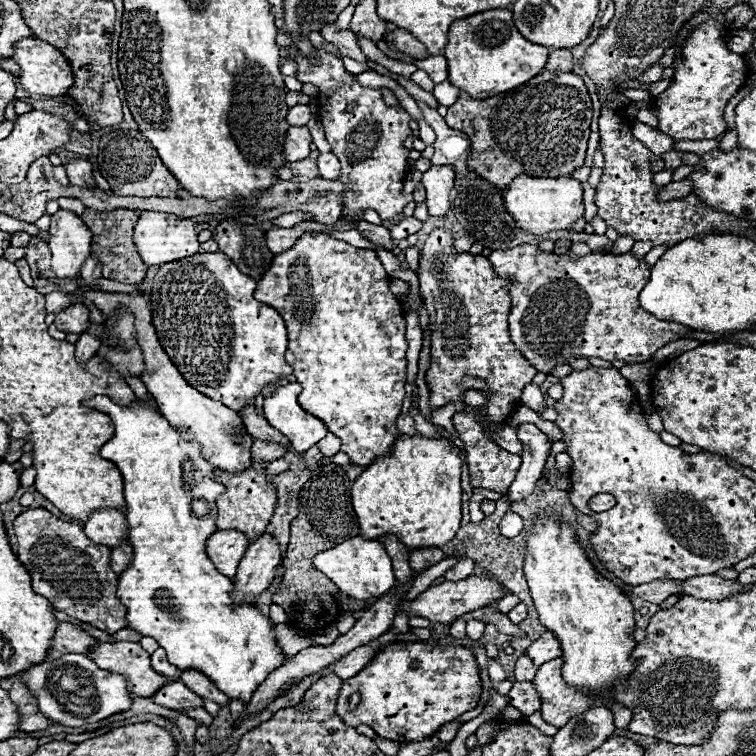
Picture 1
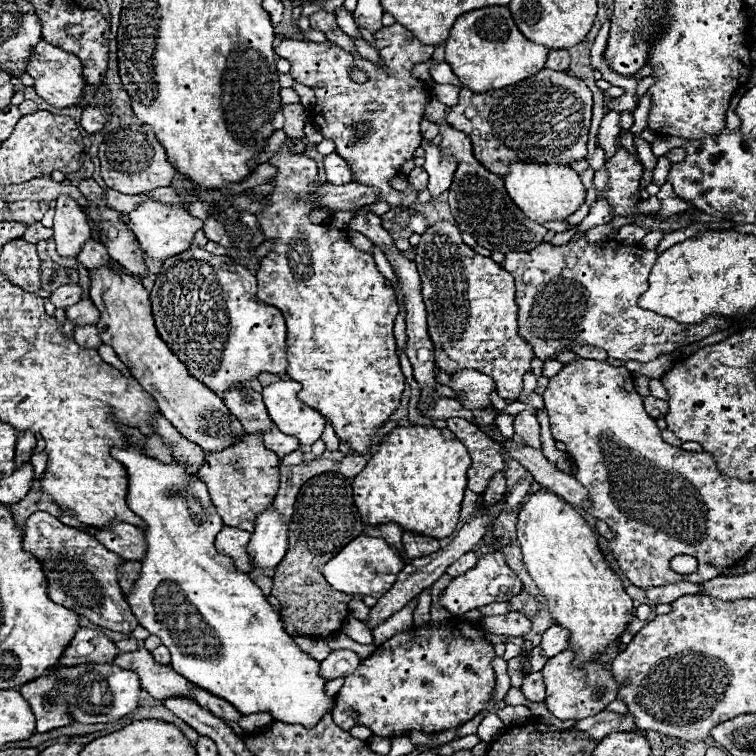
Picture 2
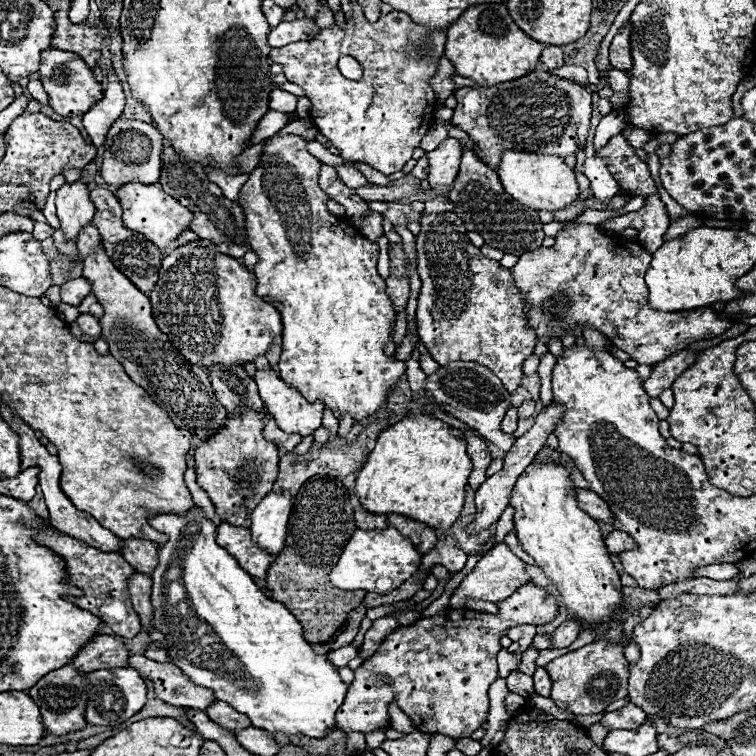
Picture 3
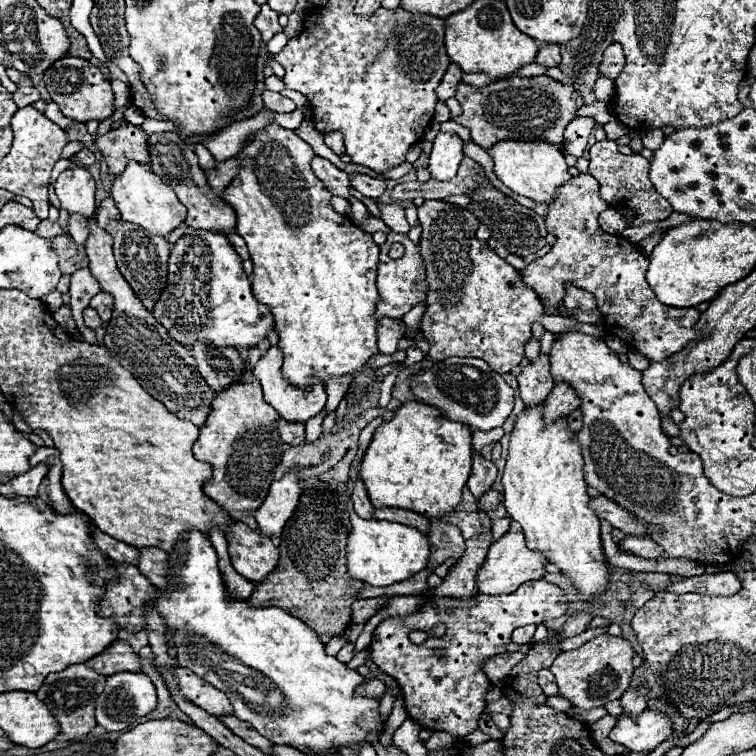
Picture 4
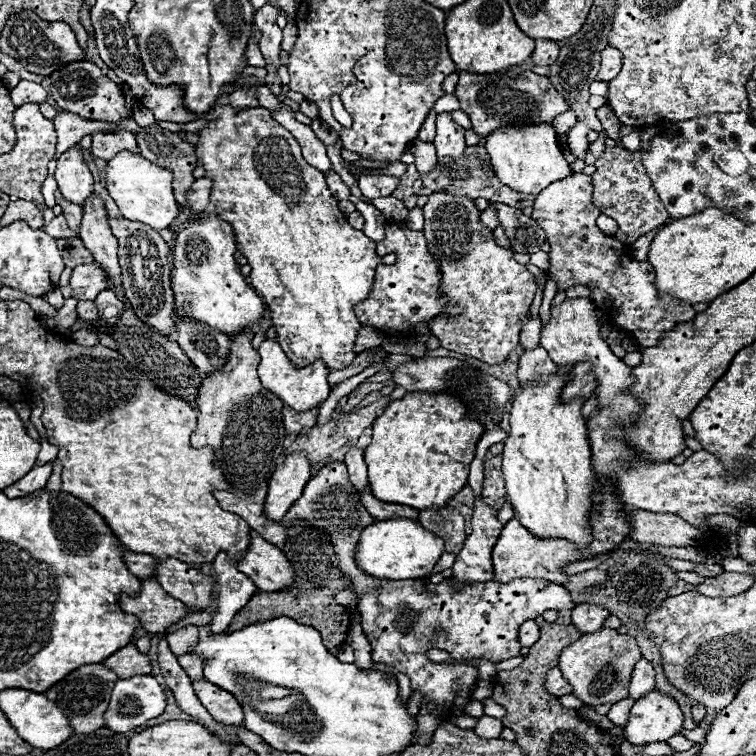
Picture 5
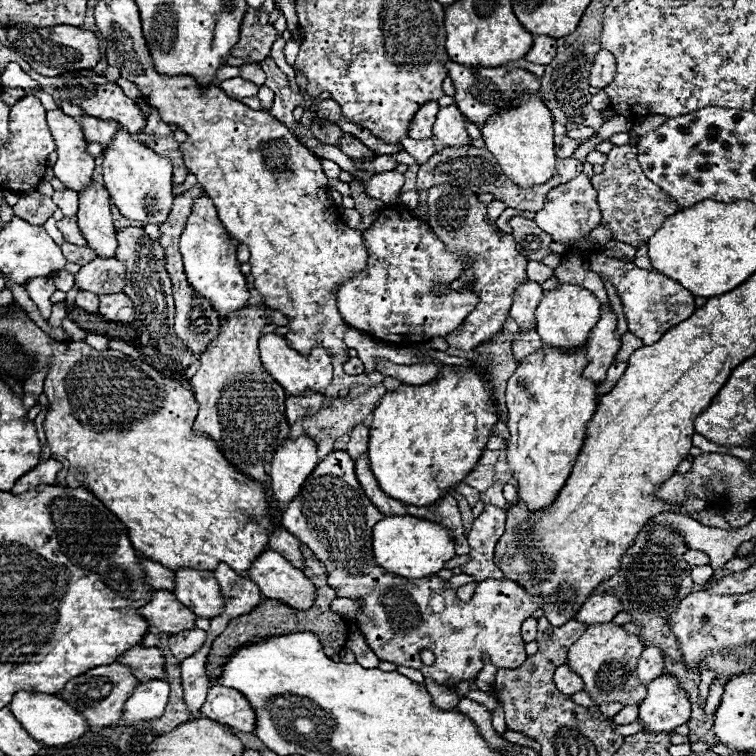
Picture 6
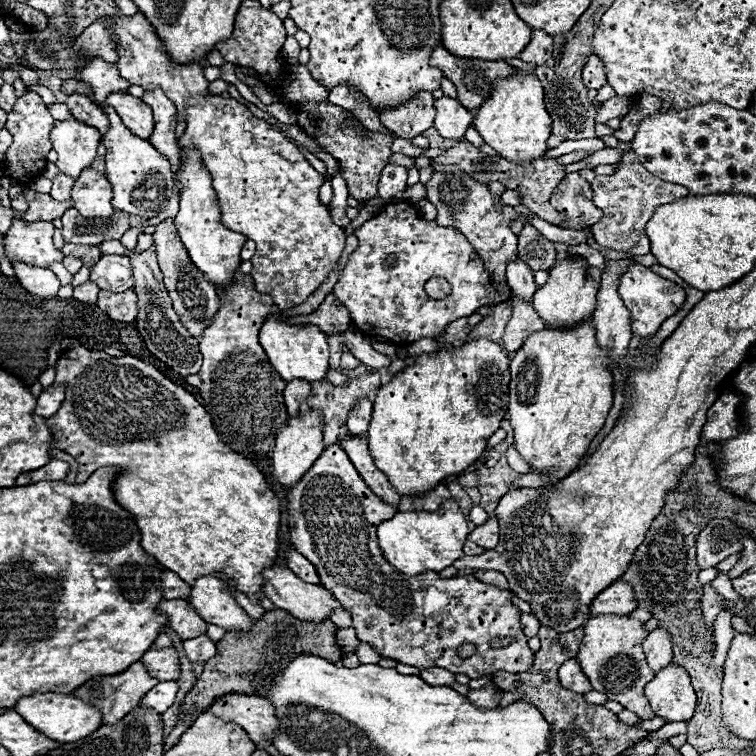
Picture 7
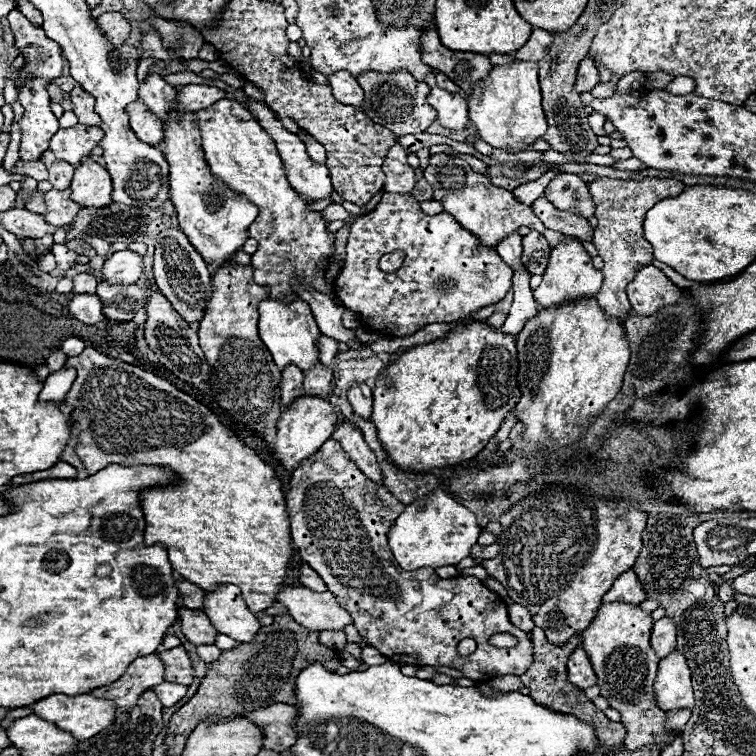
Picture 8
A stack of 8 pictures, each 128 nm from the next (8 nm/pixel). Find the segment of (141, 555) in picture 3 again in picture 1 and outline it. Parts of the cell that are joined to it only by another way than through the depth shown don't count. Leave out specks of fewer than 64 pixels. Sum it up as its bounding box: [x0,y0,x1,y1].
[84,510,130,546]

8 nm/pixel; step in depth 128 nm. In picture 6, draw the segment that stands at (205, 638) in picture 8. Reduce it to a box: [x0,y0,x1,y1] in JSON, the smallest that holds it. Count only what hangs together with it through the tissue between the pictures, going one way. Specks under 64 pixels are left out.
[140,590,196,634]

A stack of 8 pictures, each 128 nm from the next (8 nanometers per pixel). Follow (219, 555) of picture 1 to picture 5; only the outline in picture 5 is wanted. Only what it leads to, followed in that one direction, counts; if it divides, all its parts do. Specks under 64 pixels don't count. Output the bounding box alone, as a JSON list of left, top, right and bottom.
[236,530,294,592]

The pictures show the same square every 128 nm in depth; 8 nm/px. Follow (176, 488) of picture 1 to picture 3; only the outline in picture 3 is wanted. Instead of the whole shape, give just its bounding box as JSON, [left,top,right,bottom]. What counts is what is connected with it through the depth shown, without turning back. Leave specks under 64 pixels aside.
[150,508,348,738]

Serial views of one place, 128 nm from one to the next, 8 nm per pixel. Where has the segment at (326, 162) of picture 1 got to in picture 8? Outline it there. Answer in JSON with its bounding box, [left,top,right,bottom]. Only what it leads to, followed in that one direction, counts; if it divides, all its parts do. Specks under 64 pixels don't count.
[384,142,416,194]

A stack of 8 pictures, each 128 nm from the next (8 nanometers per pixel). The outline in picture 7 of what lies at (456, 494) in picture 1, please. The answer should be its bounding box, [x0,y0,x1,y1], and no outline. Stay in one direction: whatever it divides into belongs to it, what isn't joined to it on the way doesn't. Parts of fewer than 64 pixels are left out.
[366,338,510,494]

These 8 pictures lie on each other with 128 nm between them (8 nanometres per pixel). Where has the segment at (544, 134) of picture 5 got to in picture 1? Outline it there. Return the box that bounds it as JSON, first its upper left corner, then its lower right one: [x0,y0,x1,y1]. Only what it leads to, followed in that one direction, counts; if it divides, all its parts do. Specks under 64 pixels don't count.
[504,176,584,236]

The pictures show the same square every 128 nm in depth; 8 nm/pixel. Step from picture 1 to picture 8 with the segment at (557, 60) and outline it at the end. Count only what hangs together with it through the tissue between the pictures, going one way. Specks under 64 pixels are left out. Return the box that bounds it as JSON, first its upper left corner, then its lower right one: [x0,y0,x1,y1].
[514,28,552,62]

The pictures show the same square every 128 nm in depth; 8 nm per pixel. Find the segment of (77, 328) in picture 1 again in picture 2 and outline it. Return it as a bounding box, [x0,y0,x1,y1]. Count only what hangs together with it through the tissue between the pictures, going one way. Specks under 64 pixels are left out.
[66,298,100,326]

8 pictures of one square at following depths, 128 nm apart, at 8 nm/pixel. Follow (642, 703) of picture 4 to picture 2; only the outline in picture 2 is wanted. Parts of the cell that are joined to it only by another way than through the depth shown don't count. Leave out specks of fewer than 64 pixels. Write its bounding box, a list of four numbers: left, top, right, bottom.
[574,710,636,742]

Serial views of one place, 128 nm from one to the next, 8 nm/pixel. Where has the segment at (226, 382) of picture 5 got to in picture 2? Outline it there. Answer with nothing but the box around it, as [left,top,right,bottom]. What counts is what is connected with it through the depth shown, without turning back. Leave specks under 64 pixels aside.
[196,434,280,532]

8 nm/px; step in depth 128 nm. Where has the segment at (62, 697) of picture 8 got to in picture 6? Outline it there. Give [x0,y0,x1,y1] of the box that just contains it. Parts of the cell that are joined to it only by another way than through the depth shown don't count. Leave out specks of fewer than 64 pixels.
[8,692,88,746]

